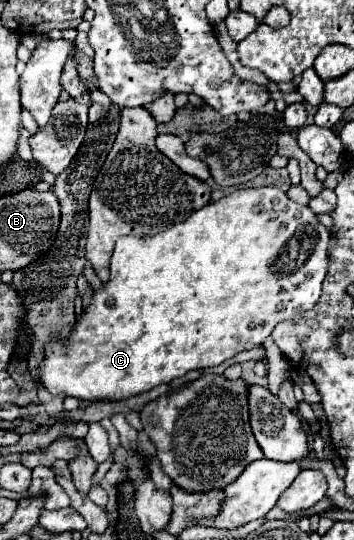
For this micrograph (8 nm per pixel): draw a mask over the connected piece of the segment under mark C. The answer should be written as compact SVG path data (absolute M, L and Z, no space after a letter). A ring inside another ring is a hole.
M261 186L261 188L243 188L235 190L229 196L223 196L217 202L209 202L205 208L193 212L185 222L175 224L173 228L157 234L157 236L147 236L147 238L135 238L135 236L123 236L117 240L113 256L111 256L111 280L109 284L95 292L91 298L91 306L87 308L87 314L79 318L79 324L73 328L73 334L67 336L67 340L61 344L59 340L49 342L45 350L45 360L41 364L41 374L39 380L45 384L45 388L51 394L65 394L65 396L75 396L75 398L85 398L85 400L125 400L135 394L143 394L151 390L153 386L167 384L175 378L185 376L189 370L199 370L199 368L213 368L219 366L221 362L233 358L235 354L243 350L257 348L265 342L265 338L271 334L271 330L279 322L299 322L301 316L311 310L319 296L321 296L321 282L327 274L329 266L329 228L325 228L319 222L319 216L309 208L293 202L283 190L277 186ZM279 266L287 266L287 274L281 272Z

